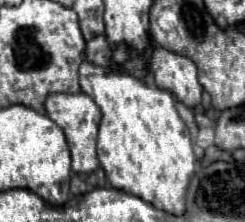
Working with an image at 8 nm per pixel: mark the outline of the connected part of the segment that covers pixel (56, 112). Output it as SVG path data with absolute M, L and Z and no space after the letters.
M84 92L78 94L50 94L46 98L46 114L52 118L66 134L70 154L72 154L72 170L76 174L90 174L98 168L98 158L96 158L96 136L98 136L98 124L100 124L100 108L94 104L90 96Z

